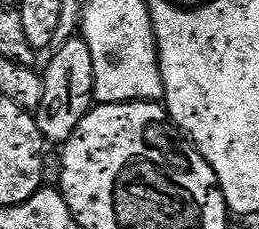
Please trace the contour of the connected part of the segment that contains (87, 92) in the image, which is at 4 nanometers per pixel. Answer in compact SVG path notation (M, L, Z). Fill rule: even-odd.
M82 37L62 43L51 52L53 55L48 68L43 68L42 101L34 112L36 124L44 140L57 145L67 143L74 129L78 129L82 117L86 117L94 106L94 61L90 57L90 45L86 45Z

